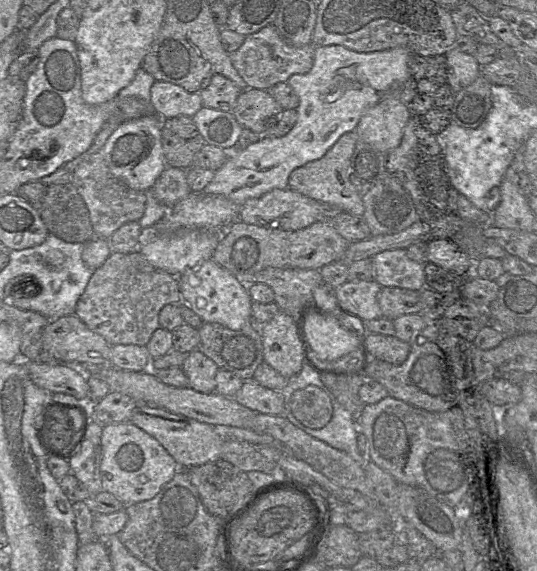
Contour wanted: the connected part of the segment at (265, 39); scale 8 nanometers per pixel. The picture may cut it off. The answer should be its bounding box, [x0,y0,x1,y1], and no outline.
[229,24,315,90]

